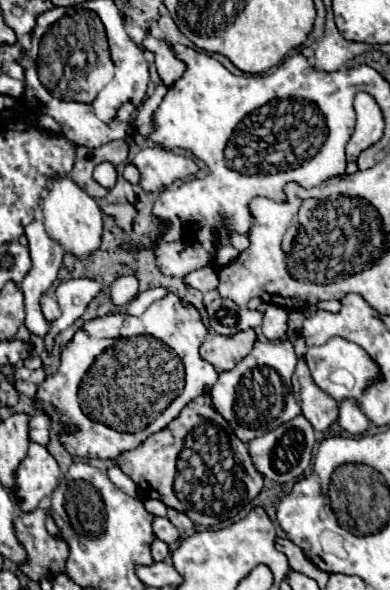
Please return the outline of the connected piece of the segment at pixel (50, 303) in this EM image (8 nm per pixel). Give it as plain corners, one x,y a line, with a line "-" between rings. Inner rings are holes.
49,295
41,297
41,311
43,311
43,315
45,315
47,321
53,321
53,319
57,319
61,315
57,301
53,297
49,297

